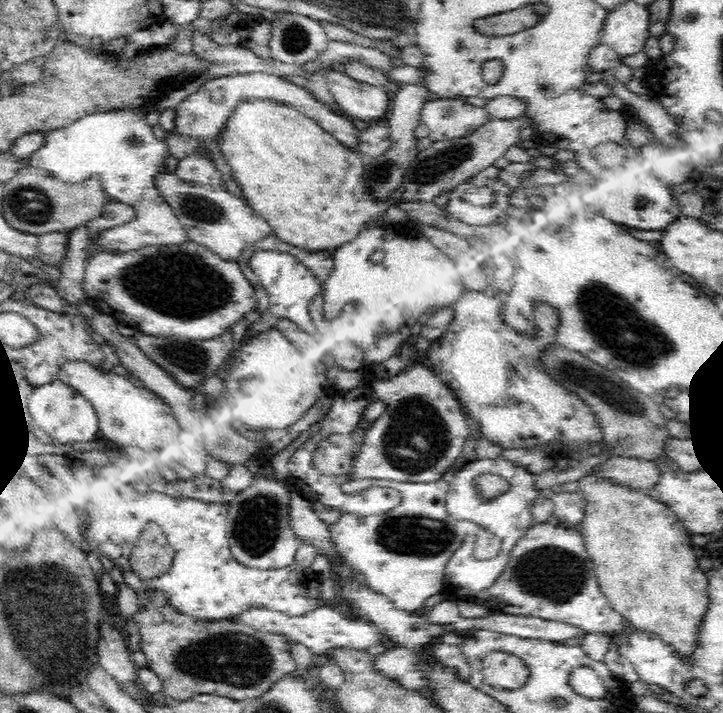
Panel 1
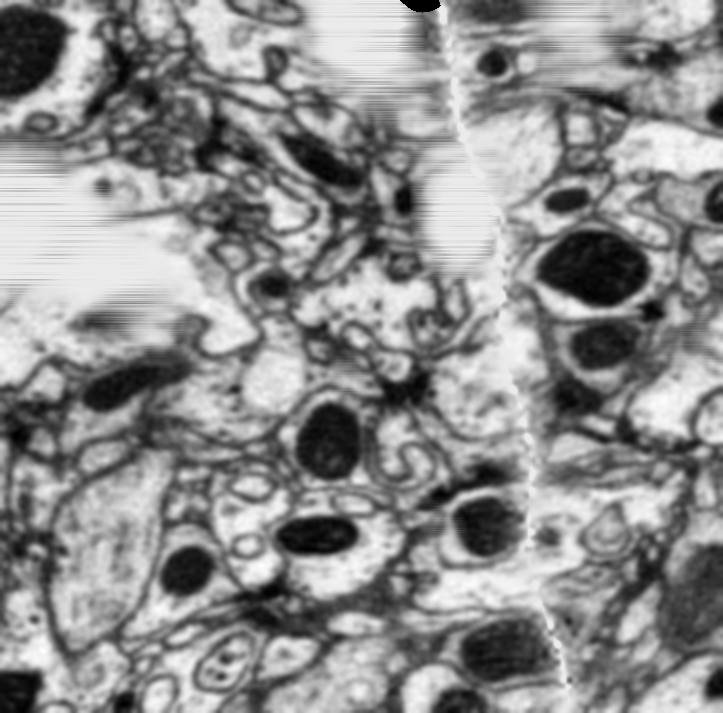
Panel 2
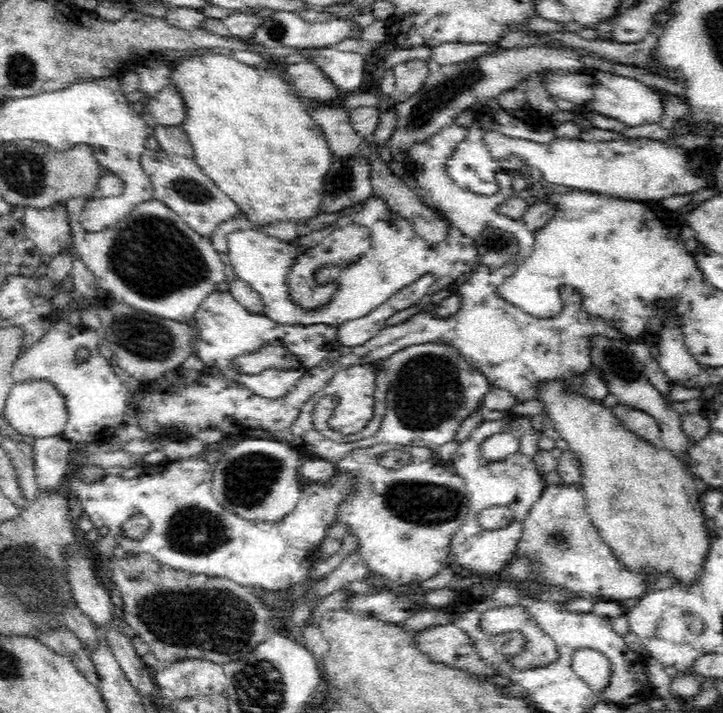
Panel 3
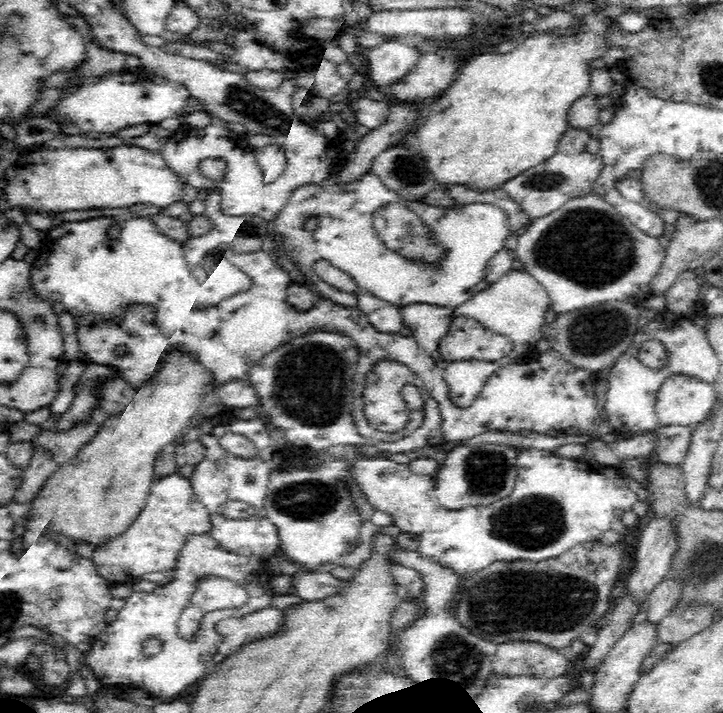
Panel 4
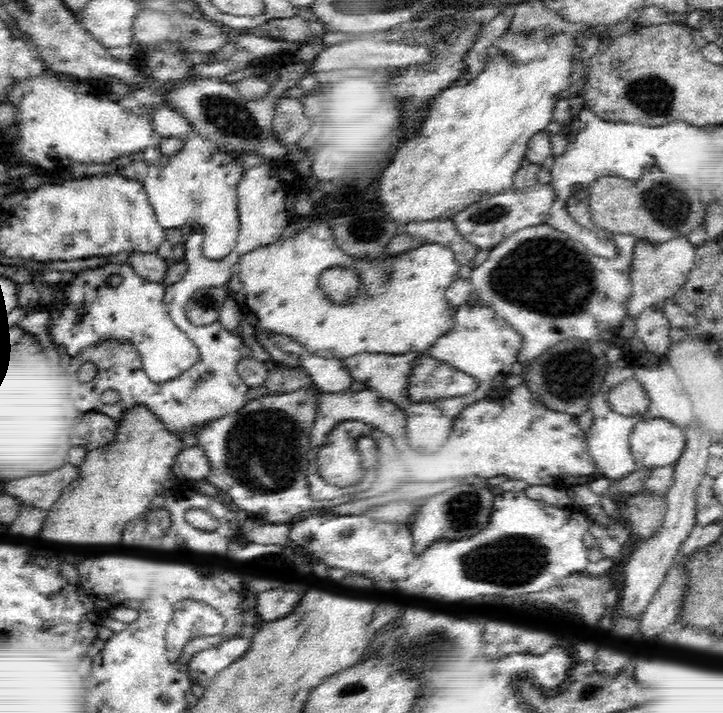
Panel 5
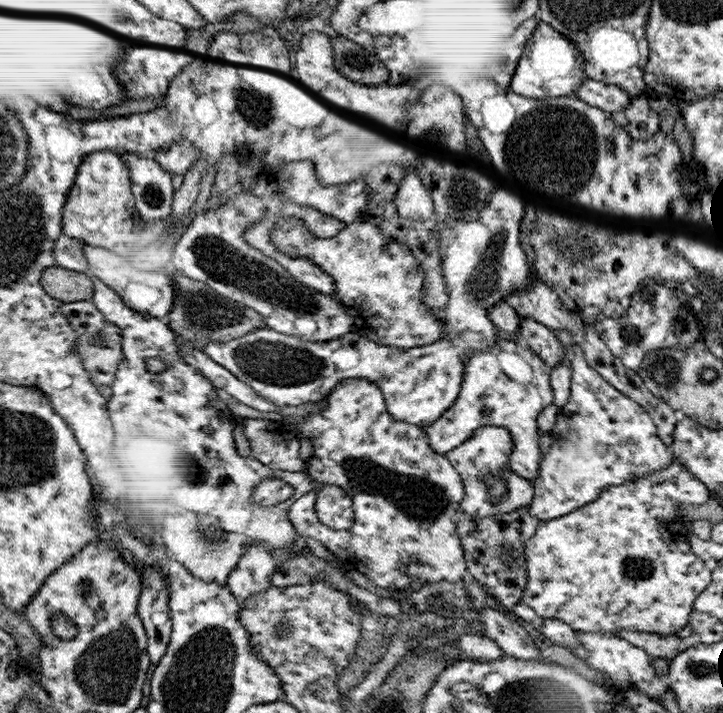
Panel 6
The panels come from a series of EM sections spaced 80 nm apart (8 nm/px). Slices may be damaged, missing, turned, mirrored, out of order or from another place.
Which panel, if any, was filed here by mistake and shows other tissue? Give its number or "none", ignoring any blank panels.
6

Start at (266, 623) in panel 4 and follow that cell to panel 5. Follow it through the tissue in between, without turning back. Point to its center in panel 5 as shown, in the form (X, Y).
(202, 666)

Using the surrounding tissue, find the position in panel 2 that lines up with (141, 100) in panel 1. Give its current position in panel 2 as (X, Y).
(634, 107)

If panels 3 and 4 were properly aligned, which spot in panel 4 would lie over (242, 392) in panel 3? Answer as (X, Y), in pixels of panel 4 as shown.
(496, 384)

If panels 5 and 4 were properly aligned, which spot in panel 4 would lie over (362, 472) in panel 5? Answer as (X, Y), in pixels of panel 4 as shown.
(398, 418)

